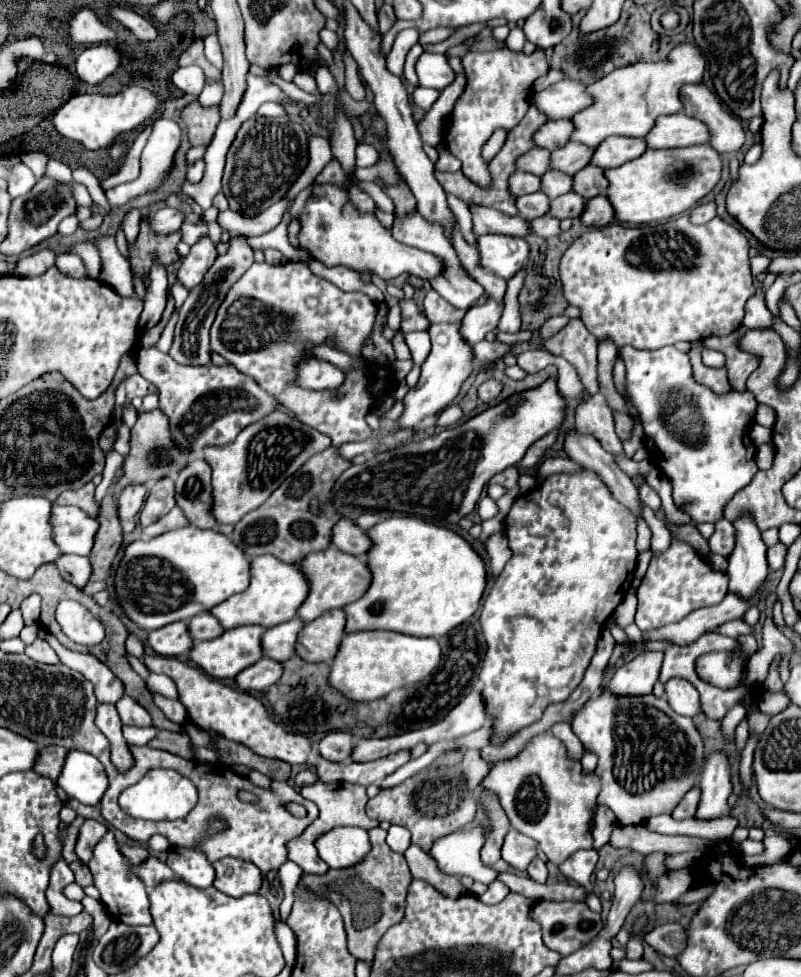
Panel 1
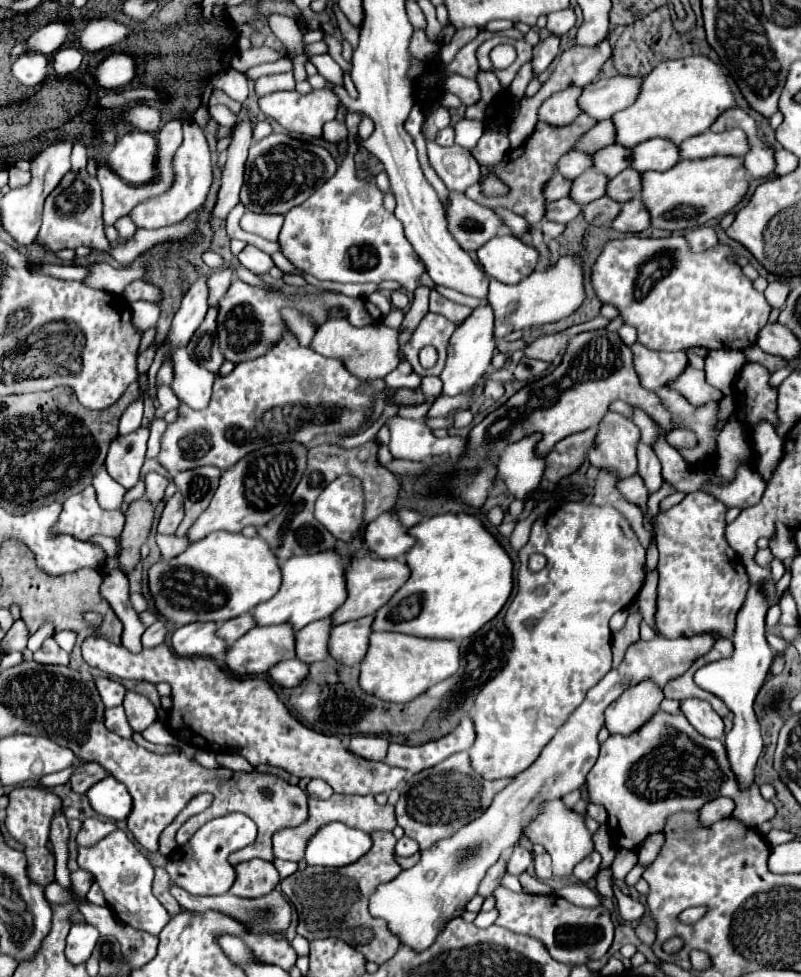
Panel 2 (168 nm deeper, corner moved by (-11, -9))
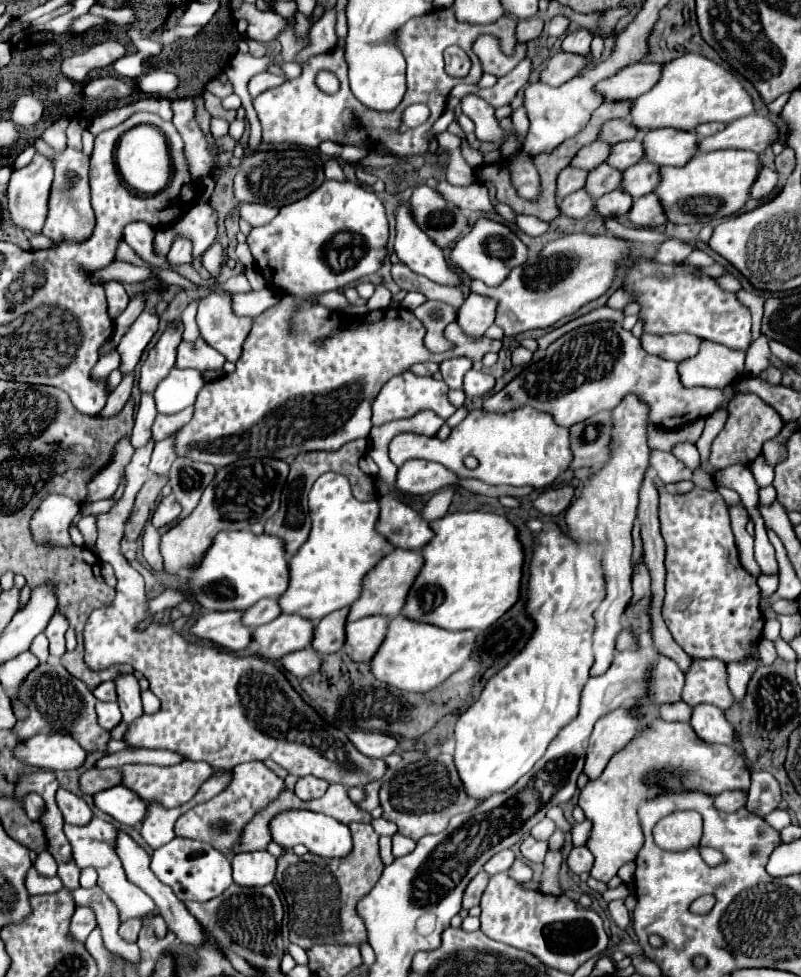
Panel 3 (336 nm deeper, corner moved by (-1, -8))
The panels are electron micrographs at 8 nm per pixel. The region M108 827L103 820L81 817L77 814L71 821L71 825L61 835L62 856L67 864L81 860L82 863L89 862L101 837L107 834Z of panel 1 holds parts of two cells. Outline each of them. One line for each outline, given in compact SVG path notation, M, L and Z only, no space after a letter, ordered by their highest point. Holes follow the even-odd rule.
M77 814L75 819L71 821L71 825L67 827L67 830L63 835L61 835L62 840L62 856L67 861L67 864L74 863L78 860L78 857L75 853L75 845L77 837L79 835L78 831L81 827L81 824L84 823L84 817Z
M84 818L84 823L81 824L78 831L79 835L75 845L75 853L78 860L87 864L91 860L95 844L98 844L98 841L107 834L107 831L108 827L103 820Z

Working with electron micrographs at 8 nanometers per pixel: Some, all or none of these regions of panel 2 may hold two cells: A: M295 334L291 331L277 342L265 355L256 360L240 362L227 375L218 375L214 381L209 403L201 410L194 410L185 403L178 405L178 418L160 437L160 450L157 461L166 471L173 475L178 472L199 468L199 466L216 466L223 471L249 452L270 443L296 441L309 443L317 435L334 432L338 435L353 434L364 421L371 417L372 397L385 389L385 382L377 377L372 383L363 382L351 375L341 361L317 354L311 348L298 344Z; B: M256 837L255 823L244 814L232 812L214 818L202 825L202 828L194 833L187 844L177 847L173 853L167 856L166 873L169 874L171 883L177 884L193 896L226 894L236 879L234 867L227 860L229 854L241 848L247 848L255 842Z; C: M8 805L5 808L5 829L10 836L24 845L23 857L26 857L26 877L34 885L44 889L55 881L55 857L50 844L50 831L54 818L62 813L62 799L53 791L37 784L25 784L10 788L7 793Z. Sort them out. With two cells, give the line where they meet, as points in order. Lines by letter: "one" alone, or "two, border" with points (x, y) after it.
A: one
B: one
C: one

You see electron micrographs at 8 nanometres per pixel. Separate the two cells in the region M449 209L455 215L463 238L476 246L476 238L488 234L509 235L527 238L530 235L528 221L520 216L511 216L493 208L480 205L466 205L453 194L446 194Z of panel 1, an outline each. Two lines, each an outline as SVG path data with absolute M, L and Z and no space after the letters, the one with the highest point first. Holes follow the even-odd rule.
M446 194L449 209L455 215L455 223L459 224L463 238L470 243L471 246L476 246L476 237L472 231L472 217L470 215L468 205L459 197L453 194Z
M468 205L472 217L472 231L476 238L488 234L509 235L527 238L530 235L528 221L520 216L511 216L493 208Z

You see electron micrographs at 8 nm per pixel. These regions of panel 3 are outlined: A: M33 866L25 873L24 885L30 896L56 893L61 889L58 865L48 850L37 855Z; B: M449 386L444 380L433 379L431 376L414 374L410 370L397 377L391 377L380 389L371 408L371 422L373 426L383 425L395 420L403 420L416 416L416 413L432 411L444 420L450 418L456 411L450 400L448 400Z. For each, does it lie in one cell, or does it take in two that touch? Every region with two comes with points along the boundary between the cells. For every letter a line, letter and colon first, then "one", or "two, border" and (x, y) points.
A: two, border (33, 865), (45, 876), (56, 876)
B: one

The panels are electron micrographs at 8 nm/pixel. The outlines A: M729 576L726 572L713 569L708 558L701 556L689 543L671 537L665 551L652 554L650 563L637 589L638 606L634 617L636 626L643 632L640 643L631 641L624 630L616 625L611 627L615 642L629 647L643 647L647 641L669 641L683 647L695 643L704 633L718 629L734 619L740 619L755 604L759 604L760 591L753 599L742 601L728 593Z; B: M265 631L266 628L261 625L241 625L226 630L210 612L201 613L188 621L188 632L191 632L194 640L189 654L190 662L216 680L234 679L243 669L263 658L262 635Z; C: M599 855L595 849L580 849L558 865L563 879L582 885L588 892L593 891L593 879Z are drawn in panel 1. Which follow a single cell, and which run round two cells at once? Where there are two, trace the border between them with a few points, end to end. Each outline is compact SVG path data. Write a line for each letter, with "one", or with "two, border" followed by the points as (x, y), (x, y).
A: two, border (728, 593), (719, 602), (695, 609), (677, 622), (649, 628), (643, 632)
B: two, border (226, 630), (215, 638), (194, 642)
C: one

